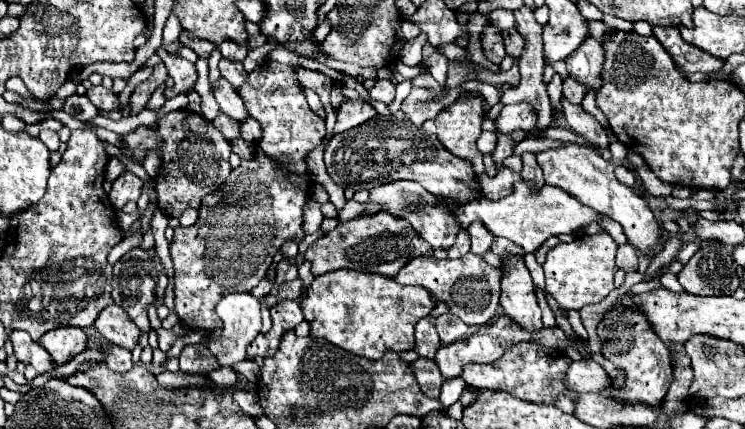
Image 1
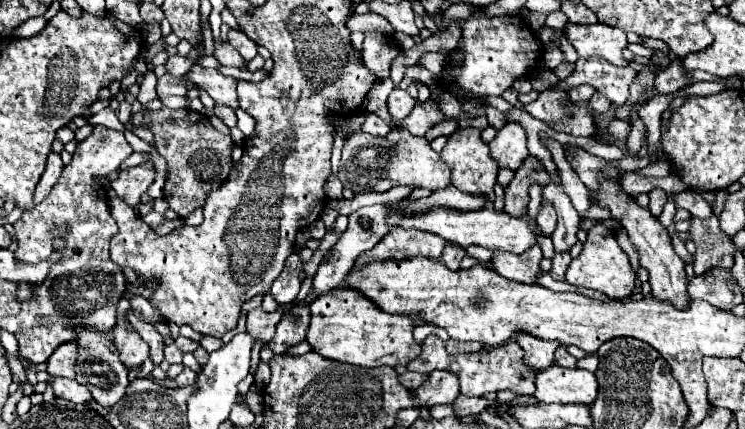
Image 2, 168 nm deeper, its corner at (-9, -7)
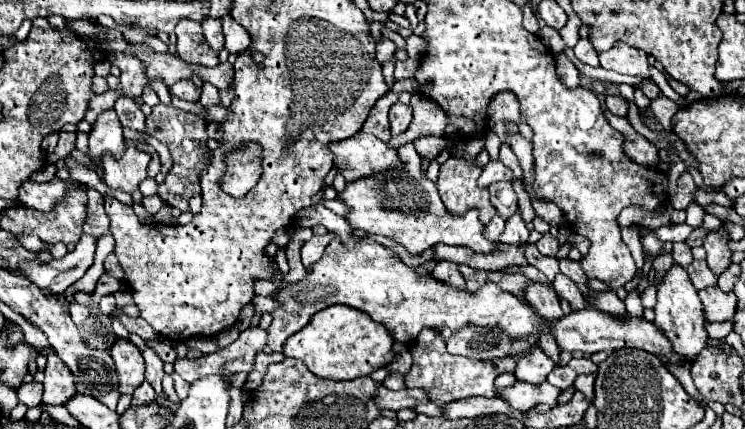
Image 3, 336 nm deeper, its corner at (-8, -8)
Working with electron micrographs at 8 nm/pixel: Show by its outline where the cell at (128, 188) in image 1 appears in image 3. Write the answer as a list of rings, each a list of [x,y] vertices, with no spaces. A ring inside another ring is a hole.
[[[126,143],[126,151],[120,159],[104,159],[104,181],[110,189],[132,193],[148,177],[148,165],[152,157],[138,151],[132,143]]]

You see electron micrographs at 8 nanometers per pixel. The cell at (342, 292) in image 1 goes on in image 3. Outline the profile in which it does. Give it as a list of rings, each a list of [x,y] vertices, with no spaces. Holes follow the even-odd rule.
[[[332,305],[316,315],[312,315],[310,323],[292,335],[284,345],[284,355],[292,359],[302,359],[314,375],[326,379],[356,379],[366,377],[378,367],[392,363],[398,353],[394,353],[392,333],[384,329],[382,323],[372,321],[362,311],[348,305]]]

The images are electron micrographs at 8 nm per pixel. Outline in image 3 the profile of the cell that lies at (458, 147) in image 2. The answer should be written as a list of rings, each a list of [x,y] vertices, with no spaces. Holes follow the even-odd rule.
[[[452,155],[446,163],[440,165],[438,191],[448,211],[460,215],[472,207],[480,209],[480,221],[486,225],[496,209],[490,203],[488,189],[478,187],[476,179],[480,177],[482,167],[476,165],[476,157],[464,159]]]

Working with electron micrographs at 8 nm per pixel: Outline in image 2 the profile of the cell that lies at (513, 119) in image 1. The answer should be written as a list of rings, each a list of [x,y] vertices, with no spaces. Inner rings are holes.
[[[507,122],[489,142],[489,154],[499,168],[517,170],[517,166],[521,166],[521,162],[529,156],[527,136],[521,124]]]

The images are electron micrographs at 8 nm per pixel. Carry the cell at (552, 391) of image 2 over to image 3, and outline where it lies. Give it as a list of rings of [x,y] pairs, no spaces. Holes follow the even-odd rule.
[[[516,381],[514,387],[508,387],[502,391],[502,399],[512,403],[512,407],[516,407],[520,411],[530,411],[532,407],[536,407],[540,403],[556,407],[560,395],[562,395],[562,389],[550,385],[548,381],[544,381],[540,385]]]

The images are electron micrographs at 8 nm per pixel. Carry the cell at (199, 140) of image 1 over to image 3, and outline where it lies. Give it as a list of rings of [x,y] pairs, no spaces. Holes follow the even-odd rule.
[[[156,105],[152,107],[152,113],[146,117],[146,131],[156,137],[158,141],[166,143],[170,155],[172,155],[172,167],[166,175],[166,179],[158,187],[158,195],[164,203],[170,207],[178,207],[182,213],[190,211],[188,201],[194,195],[200,195],[200,173],[210,165],[210,149],[206,145],[208,133],[206,133],[206,121],[194,113],[176,109],[172,105]]]

